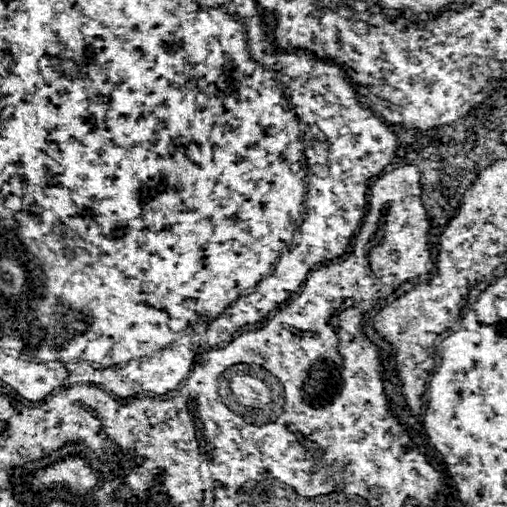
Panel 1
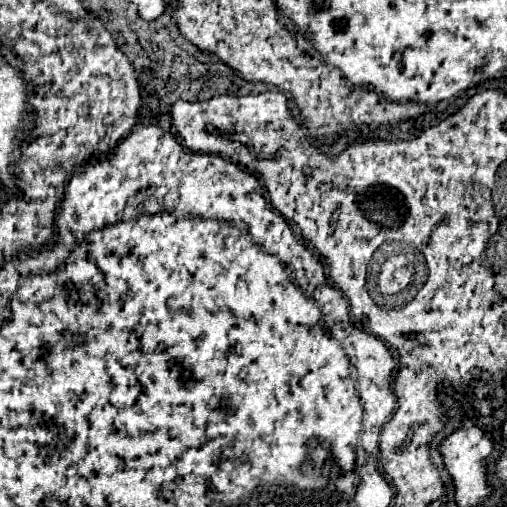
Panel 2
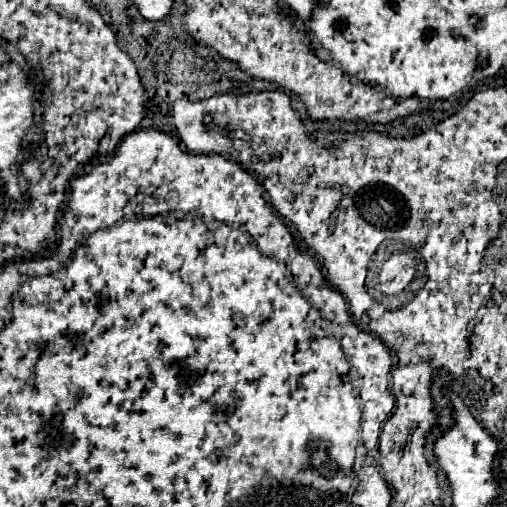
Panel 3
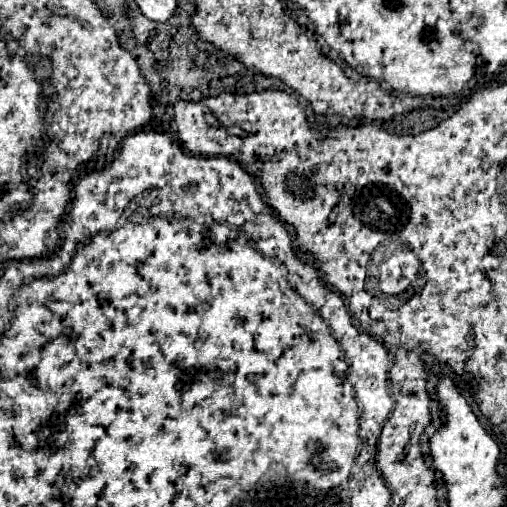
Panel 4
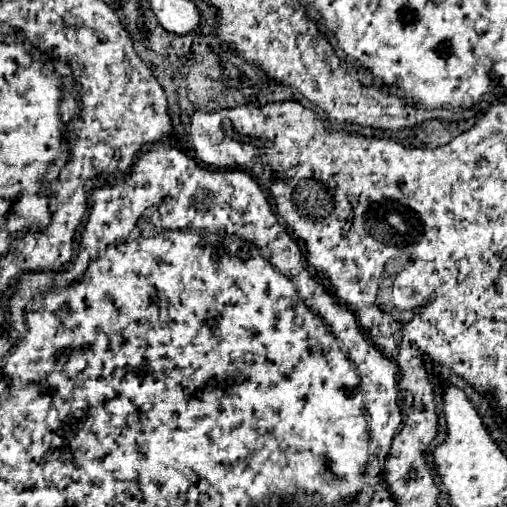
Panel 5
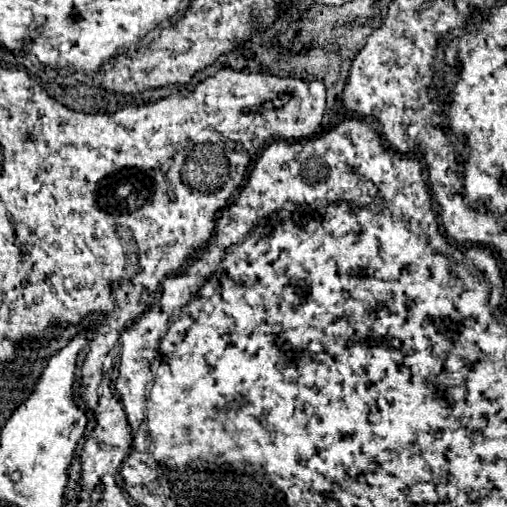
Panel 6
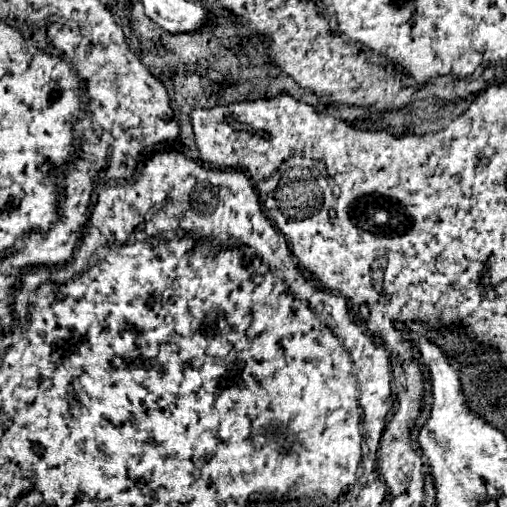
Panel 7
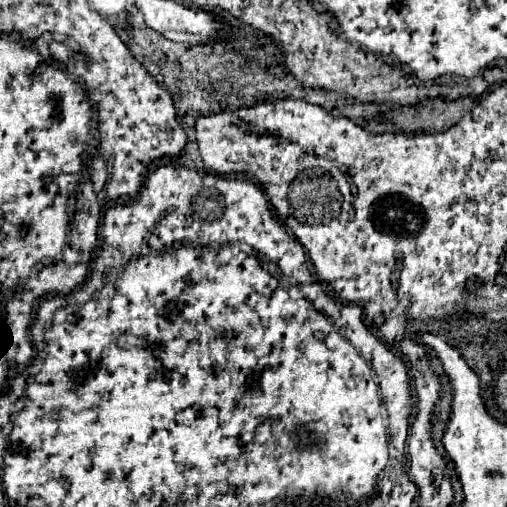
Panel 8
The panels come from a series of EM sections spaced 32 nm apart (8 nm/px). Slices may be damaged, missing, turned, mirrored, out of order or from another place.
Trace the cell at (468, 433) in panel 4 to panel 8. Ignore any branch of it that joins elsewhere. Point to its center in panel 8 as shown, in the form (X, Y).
(495, 462)

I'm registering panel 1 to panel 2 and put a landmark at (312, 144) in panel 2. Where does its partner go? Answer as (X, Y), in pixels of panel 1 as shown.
(380, 306)

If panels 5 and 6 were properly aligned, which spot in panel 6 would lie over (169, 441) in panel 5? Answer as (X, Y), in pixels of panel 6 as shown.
(344, 412)

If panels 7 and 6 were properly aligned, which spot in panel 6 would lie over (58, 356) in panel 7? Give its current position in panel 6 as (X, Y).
(455, 341)

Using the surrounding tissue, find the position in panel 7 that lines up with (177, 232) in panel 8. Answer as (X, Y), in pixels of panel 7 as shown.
(172, 223)

